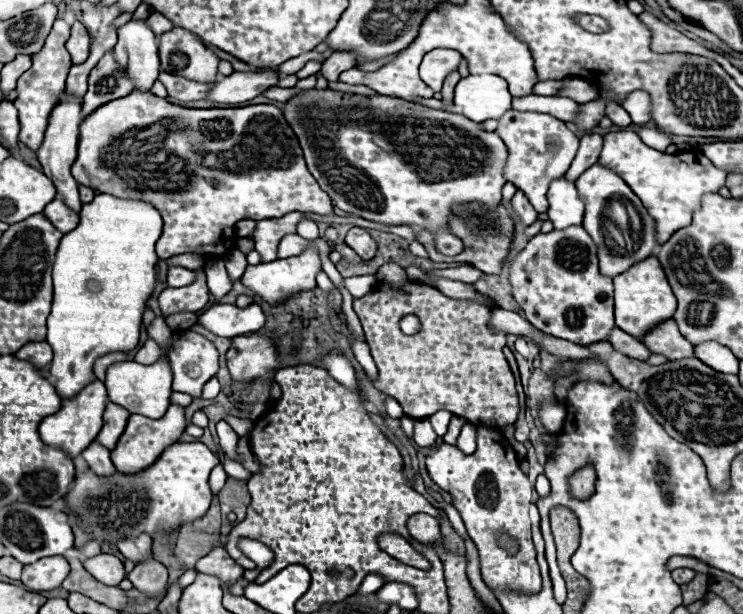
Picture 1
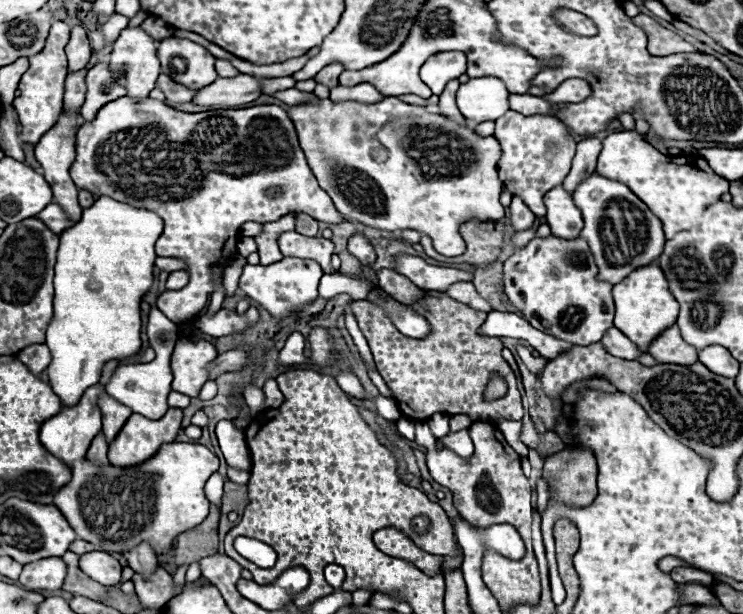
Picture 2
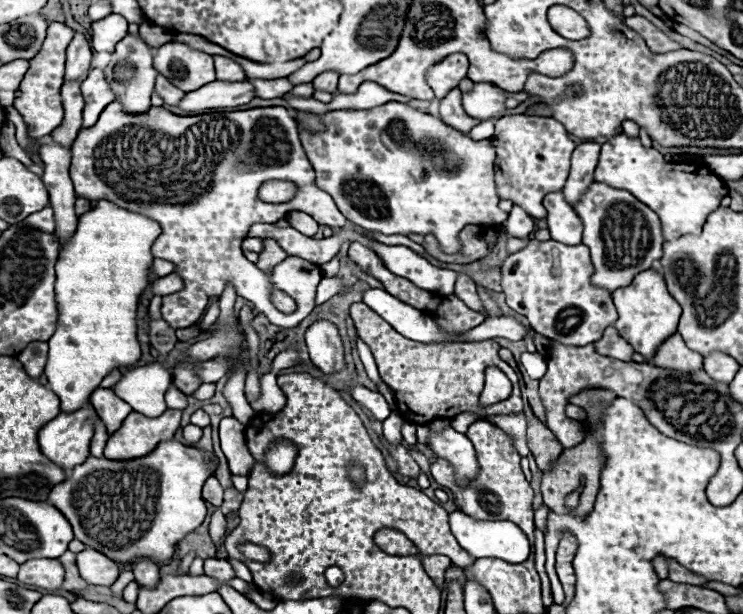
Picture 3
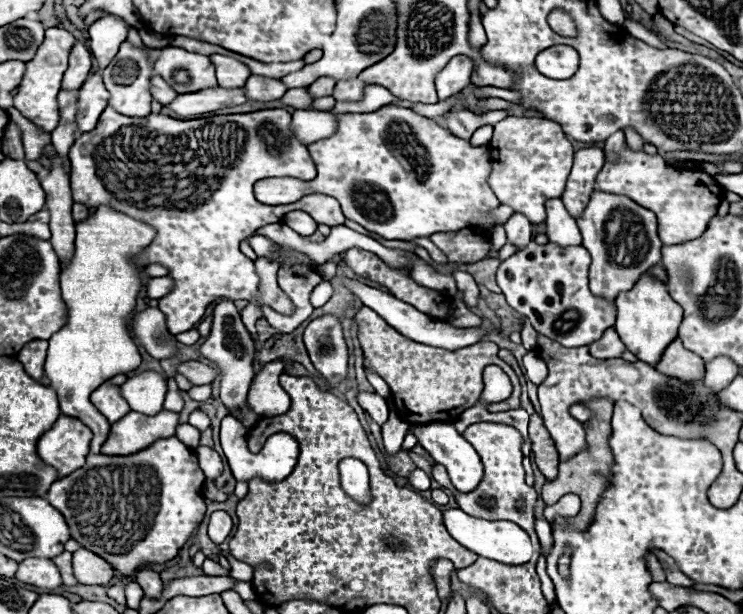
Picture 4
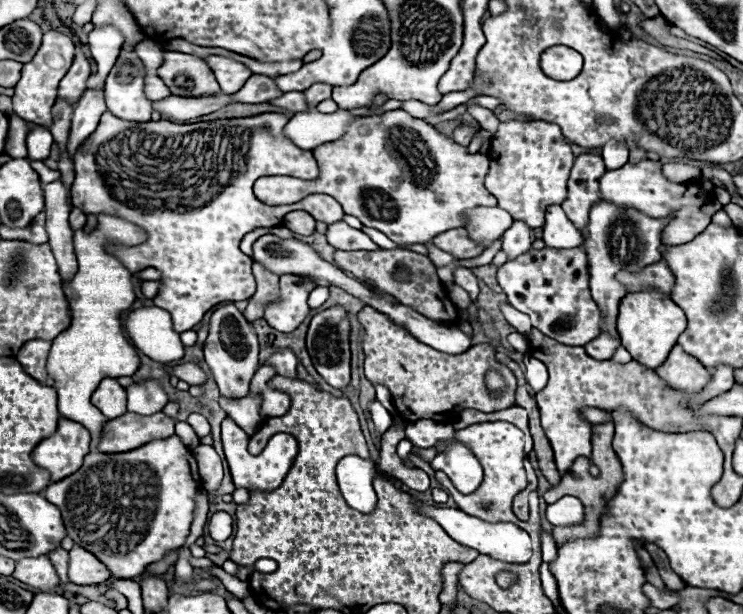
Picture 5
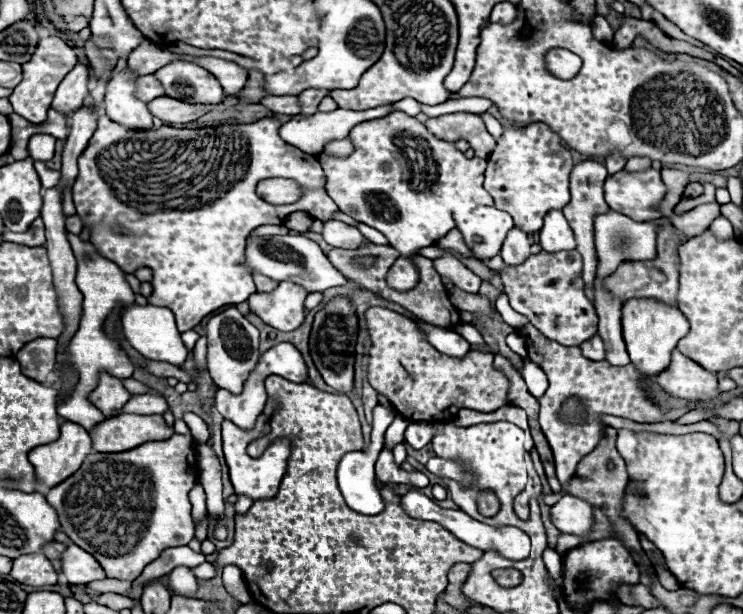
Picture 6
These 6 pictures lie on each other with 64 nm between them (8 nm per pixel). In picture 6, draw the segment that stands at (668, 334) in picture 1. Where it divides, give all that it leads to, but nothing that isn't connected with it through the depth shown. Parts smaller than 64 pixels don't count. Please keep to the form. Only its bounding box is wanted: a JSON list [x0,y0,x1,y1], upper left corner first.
[656,352,720,402]

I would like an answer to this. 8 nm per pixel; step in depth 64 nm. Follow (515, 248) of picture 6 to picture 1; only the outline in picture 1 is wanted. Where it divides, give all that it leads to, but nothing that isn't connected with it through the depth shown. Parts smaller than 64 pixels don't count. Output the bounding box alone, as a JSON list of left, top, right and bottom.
[512,190,538,226]

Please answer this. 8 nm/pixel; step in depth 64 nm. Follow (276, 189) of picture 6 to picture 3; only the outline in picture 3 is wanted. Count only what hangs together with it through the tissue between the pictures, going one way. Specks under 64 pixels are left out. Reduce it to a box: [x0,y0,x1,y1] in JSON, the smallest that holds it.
[260,100,508,254]

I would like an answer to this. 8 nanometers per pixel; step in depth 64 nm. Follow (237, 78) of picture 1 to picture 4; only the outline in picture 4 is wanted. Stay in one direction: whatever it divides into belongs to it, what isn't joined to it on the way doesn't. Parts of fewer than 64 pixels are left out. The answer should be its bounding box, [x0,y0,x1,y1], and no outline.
[168,86,248,118]

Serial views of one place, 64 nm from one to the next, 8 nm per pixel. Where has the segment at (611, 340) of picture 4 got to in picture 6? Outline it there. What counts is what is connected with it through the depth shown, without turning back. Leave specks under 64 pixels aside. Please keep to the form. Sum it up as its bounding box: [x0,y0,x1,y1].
[580,336,606,360]

